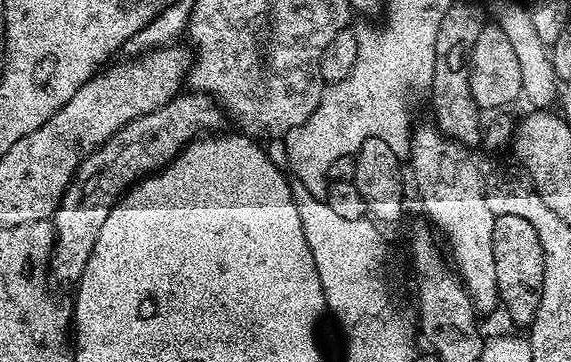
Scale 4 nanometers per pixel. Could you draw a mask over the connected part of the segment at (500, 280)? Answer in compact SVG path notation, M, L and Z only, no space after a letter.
M497 216L493 234L495 249L495 281L501 298L500 306L505 307L514 328L527 329L539 313L539 301L543 301L543 269L545 254L539 245L539 233L523 217Z

